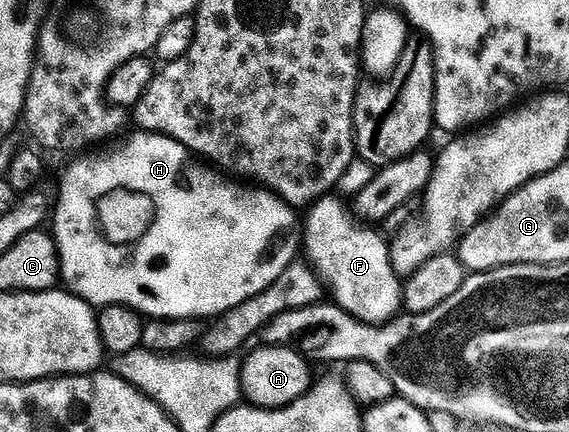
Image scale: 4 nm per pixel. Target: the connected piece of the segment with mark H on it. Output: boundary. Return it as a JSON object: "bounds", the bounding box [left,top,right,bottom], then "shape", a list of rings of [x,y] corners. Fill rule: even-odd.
{"bounds":[51,130,299,320],"shape":[[[140,130],[134,131],[134,136],[130,140],[122,142],[118,148],[113,148],[110,152],[105,152],[102,156],[89,156],[93,154],[82,155],[69,170],[69,173],[65,176],[65,181],[61,184],[61,197],[55,200],[55,211],[51,216],[51,224],[53,222],[53,228],[51,227],[51,235],[57,242],[57,253],[61,255],[61,280],[64,287],[73,295],[78,296],[81,300],[84,300],[86,304],[90,306],[96,306],[98,309],[109,308],[113,304],[122,304],[125,308],[133,308],[136,312],[140,312],[142,317],[156,318],[158,320],[178,320],[179,318],[216,318],[221,315],[222,312],[231,310],[235,306],[239,306],[243,302],[247,302],[247,298],[251,298],[255,294],[259,294],[263,290],[267,290],[267,286],[271,286],[271,282],[275,282],[275,278],[279,278],[279,274],[283,274],[283,270],[287,270],[289,264],[294,263],[296,252],[299,252],[299,216],[297,216],[292,207],[286,204],[280,196],[260,187],[260,186],[248,186],[244,188],[244,183],[234,182],[228,175],[222,174],[220,171],[214,170],[208,163],[202,162],[198,157],[194,156],[188,148],[184,148],[179,142],[175,142],[171,138],[166,136],[160,136],[158,132],[142,132]]]}

